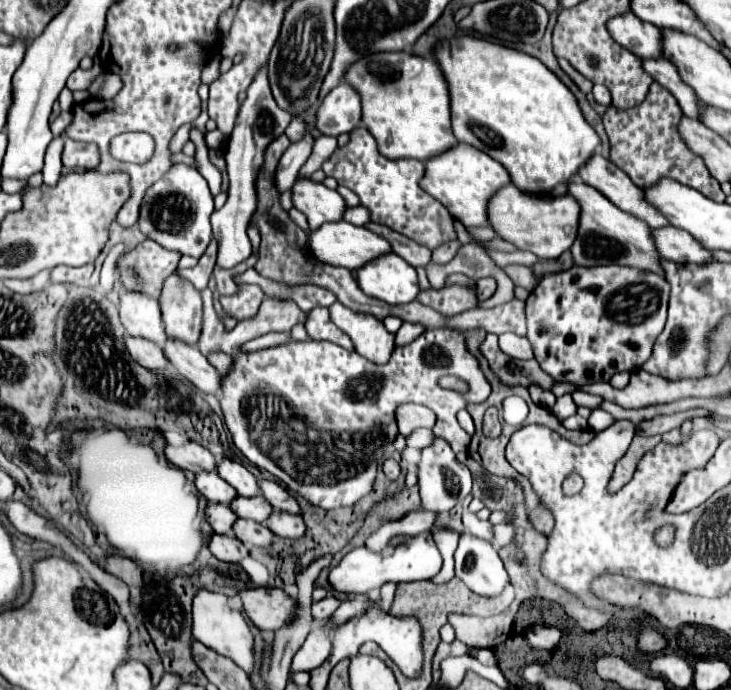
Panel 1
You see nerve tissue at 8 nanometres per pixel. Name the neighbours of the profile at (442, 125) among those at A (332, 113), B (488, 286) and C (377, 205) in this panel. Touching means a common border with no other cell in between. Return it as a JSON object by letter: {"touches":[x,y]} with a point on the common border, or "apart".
{"A":{"touches":[358,95]},"B":"apart","C":{"touches":[383,154]}}

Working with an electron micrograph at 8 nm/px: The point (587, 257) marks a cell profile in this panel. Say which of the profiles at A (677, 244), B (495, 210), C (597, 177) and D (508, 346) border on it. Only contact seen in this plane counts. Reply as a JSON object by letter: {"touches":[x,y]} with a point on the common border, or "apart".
{"A":{"touches":[653,243]},"B":{"touches":[577,219]},"C":{"touches":[613,202]},"D":"apart"}

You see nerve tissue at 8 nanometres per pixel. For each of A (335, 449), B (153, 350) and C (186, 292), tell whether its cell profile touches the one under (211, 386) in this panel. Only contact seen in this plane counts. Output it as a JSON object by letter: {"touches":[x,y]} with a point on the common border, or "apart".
{"A":{"touches":[220,385]},"B":{"touches":[165,356]},"C":{"touches":[180,339]}}

